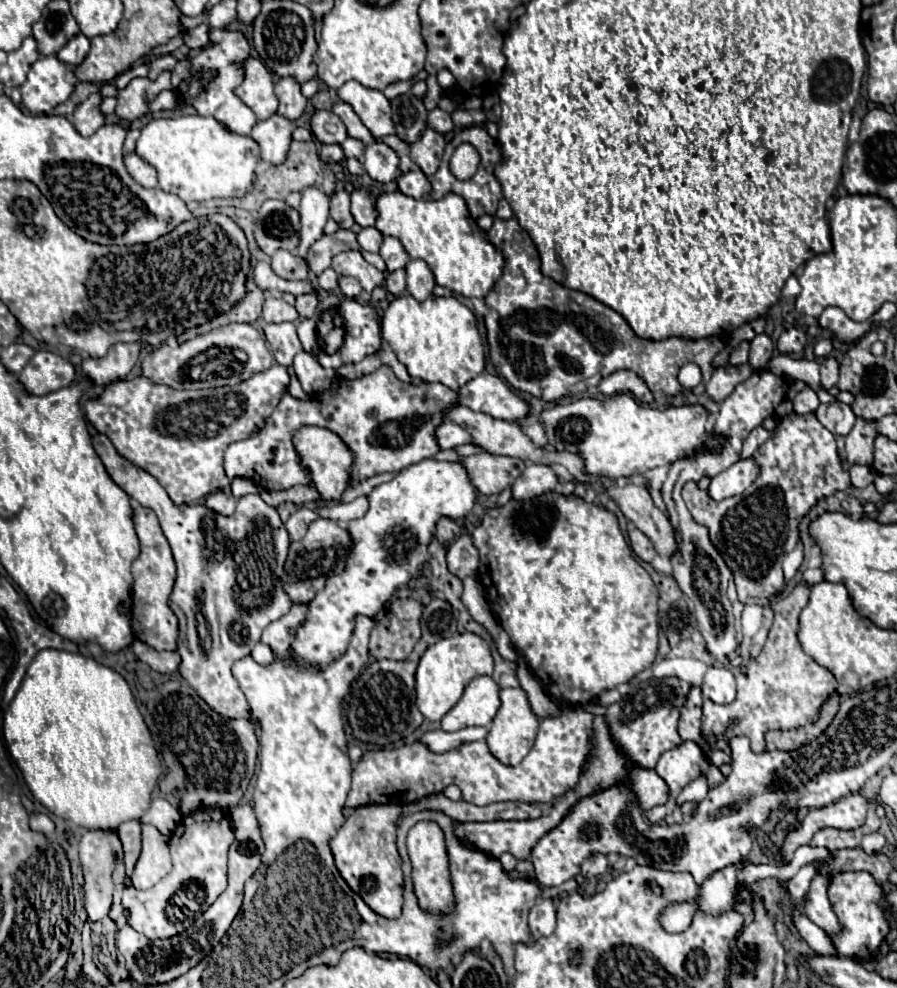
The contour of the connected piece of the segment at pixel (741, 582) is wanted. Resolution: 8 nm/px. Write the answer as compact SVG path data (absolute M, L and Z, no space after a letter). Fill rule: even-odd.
M794 412L784 416L778 424L778 432L772 440L764 442L756 454L760 476L740 496L714 502L708 490L702 490L696 482L686 482L682 498L696 518L710 530L712 544L734 572L740 602L770 598L760 592L756 580L762 576L758 570L782 570L784 554L792 552L800 542L798 526L802 518L824 496L832 496L852 486L848 470L842 468L838 446L834 436L816 420L814 414L796 416ZM760 556L774 558L774 566L760 562Z

